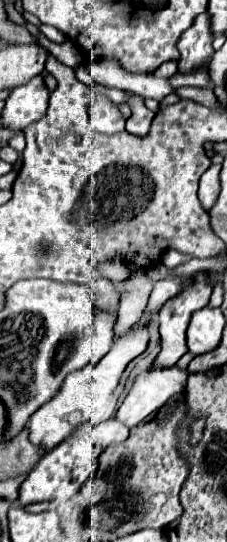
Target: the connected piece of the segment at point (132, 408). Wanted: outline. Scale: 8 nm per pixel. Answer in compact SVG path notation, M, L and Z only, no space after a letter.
M163 368L163 370L145 370L125 396L121 408L117 410L117 420L133 428L145 420L151 412L165 406L165 402L181 394L187 384L187 370Z

